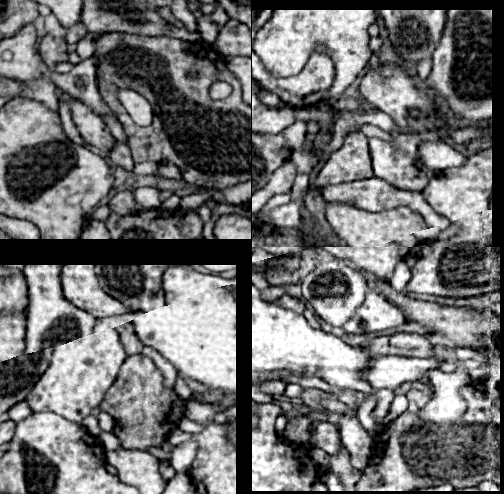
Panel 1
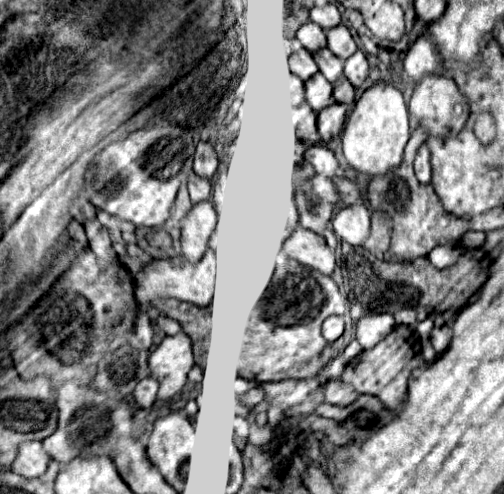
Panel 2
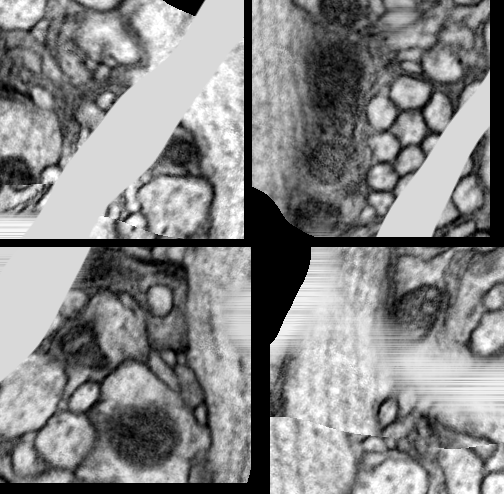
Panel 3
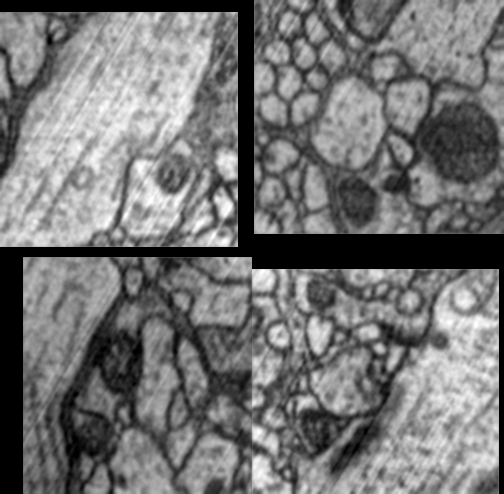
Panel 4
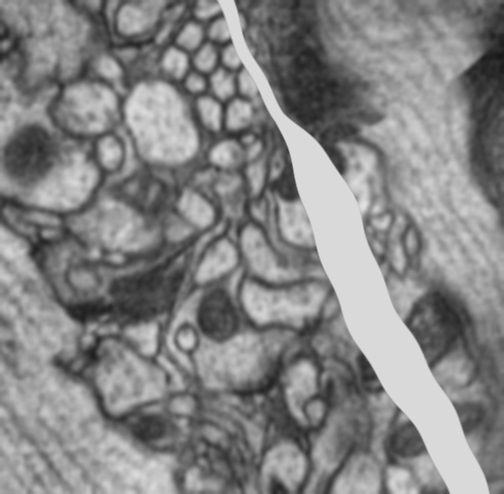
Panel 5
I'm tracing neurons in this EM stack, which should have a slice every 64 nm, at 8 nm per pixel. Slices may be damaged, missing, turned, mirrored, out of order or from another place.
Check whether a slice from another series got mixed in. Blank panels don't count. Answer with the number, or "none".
1

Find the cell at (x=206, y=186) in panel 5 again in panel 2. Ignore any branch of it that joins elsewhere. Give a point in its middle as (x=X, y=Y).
(x=351, y=194)

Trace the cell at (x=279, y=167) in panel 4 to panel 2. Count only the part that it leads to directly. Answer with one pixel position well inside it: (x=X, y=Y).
(x=325, y=161)

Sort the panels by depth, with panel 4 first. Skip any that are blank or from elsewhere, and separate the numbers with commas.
4, 3, 5, 2

